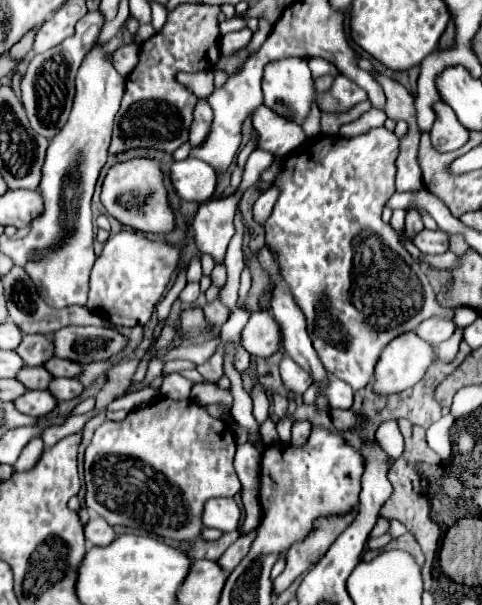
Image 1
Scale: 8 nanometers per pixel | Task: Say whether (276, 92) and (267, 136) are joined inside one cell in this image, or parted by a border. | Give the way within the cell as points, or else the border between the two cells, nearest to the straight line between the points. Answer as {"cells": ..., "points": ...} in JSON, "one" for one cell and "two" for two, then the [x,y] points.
{"cells":"two","points":[[263,105],[271,108],[278,116],[283,116],[286,120],[295,121],[296,124],[302,127]]}

